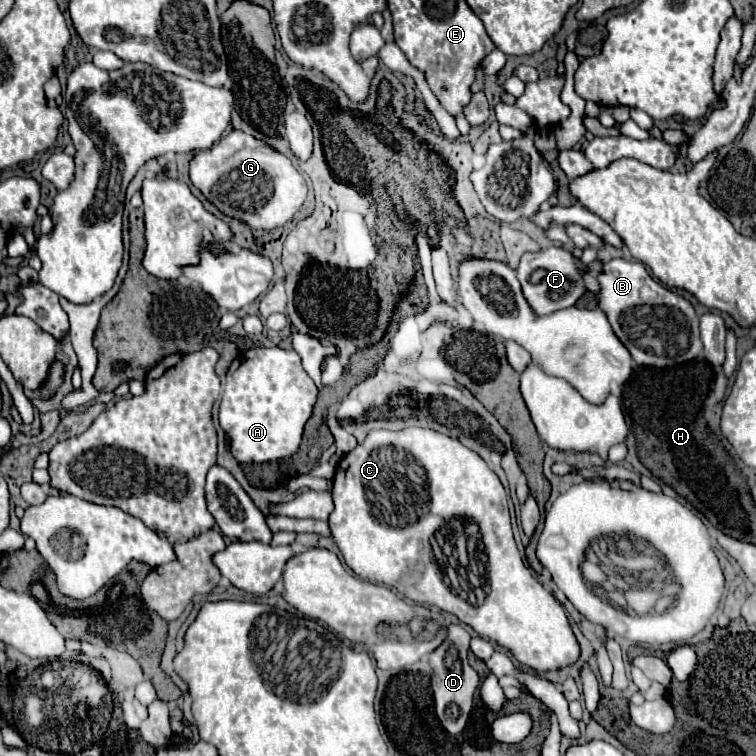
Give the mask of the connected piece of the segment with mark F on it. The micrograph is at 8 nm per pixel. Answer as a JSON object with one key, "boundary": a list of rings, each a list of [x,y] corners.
{"boundary":[[[553,247],[553,257],[551,257],[551,249],[543,249],[537,253],[525,253],[517,269],[517,279],[521,281],[523,295],[533,307],[533,311],[537,315],[549,315],[557,309],[575,305],[587,293],[583,273],[593,273],[593,275],[603,273],[603,261],[595,259],[591,263],[583,263],[581,259],[573,257],[571,251],[563,247]]]}

